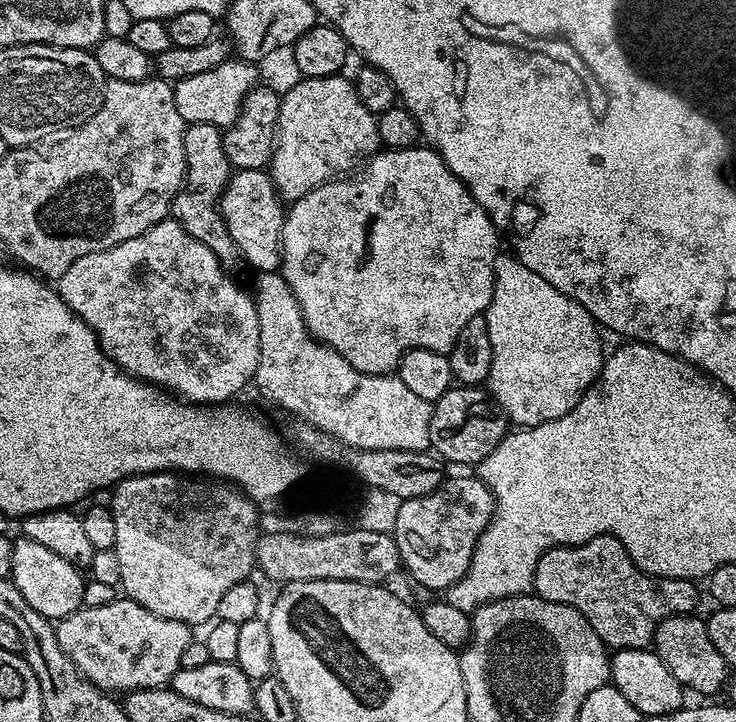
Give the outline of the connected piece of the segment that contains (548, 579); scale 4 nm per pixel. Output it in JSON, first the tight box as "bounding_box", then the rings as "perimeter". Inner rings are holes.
{"bounding_box":[532,536,697,650],"perimeter":[[[596,536],[585,544],[544,552],[532,579],[532,588],[544,600],[574,606],[612,650],[648,648],[657,626],[666,618],[697,611],[697,585],[693,581],[647,576],[628,557],[622,542],[613,536]]]}

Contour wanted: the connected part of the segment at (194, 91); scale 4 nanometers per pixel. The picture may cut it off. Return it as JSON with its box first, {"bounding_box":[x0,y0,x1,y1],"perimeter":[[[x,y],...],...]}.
{"bounding_box":[174,58,257,130],"perimeter":[[[230,58],[222,62],[222,66],[214,66],[214,70],[205,70],[202,74],[175,81],[174,106],[178,106],[178,114],[182,114],[185,125],[209,124],[221,130],[229,128],[238,118],[242,102],[250,90],[257,87],[256,68],[255,63]]]}

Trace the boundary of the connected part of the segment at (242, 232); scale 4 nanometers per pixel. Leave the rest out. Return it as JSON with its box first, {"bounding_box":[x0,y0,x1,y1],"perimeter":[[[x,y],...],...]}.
{"bounding_box":[219,168,286,273],"perimeter":[[[263,168],[233,171],[224,187],[219,206],[235,251],[241,252],[245,262],[256,268],[257,273],[277,271],[280,266],[280,235],[286,208],[272,184],[271,175]]]}

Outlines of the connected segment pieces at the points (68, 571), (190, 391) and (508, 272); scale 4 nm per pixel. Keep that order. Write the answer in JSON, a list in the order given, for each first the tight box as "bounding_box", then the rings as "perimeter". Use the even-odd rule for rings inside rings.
[{"bounding_box":[10,538,86,621],"perimeter":[[[20,538],[13,543],[10,579],[14,586],[18,586],[18,594],[22,594],[22,598],[26,598],[26,602],[30,602],[30,606],[34,606],[34,610],[47,620],[62,621],[82,607],[82,590],[86,580],[81,569],[66,562],[66,558],[58,558],[58,554],[33,540]]]},{"bounding_box":[58,218,260,406],"perimeter":[[[171,218],[158,222],[150,226],[138,238],[126,238],[118,246],[110,246],[106,250],[98,250],[94,254],[86,254],[78,258],[78,262],[70,262],[70,270],[62,274],[58,281],[58,291],[60,297],[70,306],[78,318],[82,318],[94,330],[98,342],[102,346],[104,353],[129,376],[135,376],[144,383],[153,385],[161,390],[167,390],[175,394],[181,401],[199,404],[201,406],[215,406],[231,401],[232,396],[236,396],[244,387],[253,383],[256,371],[258,370],[258,354],[260,353],[260,335],[258,334],[258,310],[256,309],[255,299],[248,296],[224,273],[221,257],[215,256],[210,250],[210,246],[202,246],[198,238],[190,238],[186,230],[178,221]]]},{"bounding_box":[484,254,606,428],"perimeter":[[[511,254],[497,255],[494,266],[494,290],[484,313],[490,330],[492,361],[490,374],[486,381],[487,391],[499,404],[504,415],[513,425],[521,428],[533,428],[542,422],[562,418],[586,394],[589,386],[600,377],[600,371],[606,359],[606,348],[600,345],[602,329],[585,308],[578,306],[574,298],[554,290],[542,274],[534,274],[522,262]]]}]

